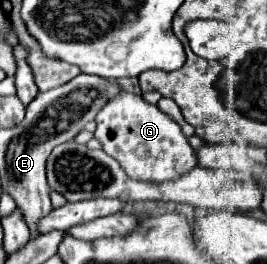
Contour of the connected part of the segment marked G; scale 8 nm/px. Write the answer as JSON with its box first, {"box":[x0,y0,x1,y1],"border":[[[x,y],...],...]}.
{"box":[95,90,197,180],"border":[[[121,90],[99,110],[95,122],[95,138],[103,144],[103,150],[135,180],[169,180],[169,176],[181,176],[181,172],[197,166],[195,150],[189,146],[179,124],[133,92]]]}

